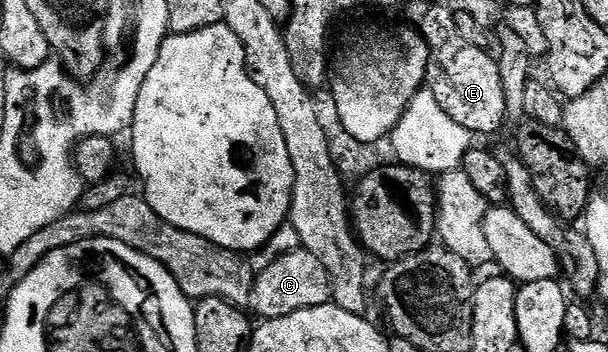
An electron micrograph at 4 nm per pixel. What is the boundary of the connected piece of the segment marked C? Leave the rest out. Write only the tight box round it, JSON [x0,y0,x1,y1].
[248,249,331,319]

